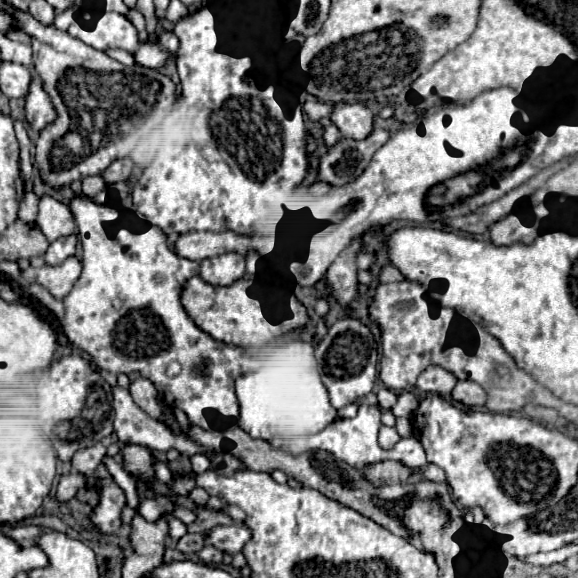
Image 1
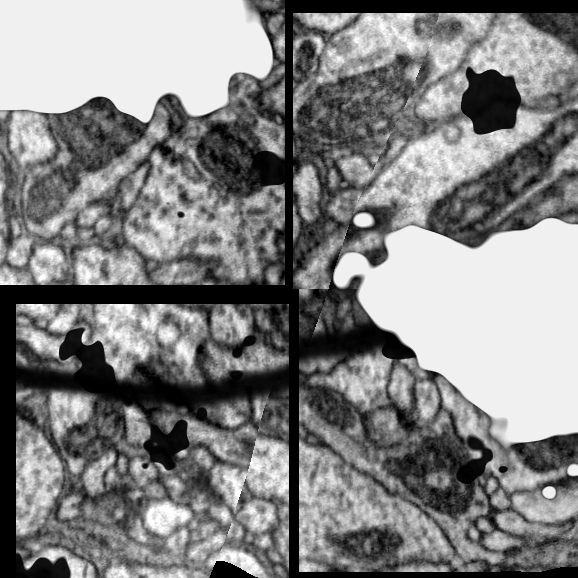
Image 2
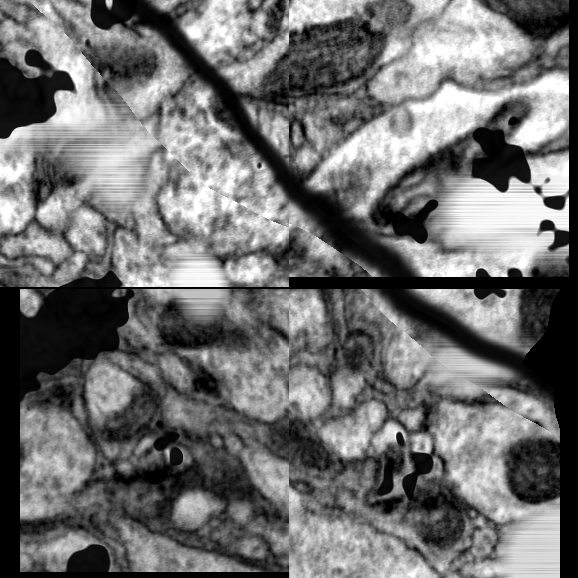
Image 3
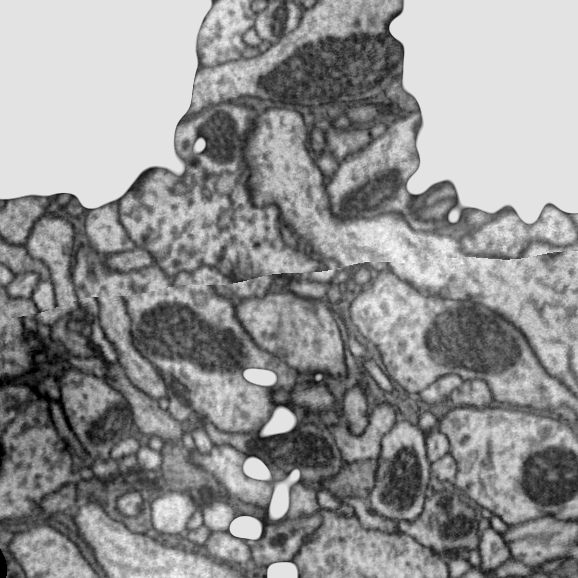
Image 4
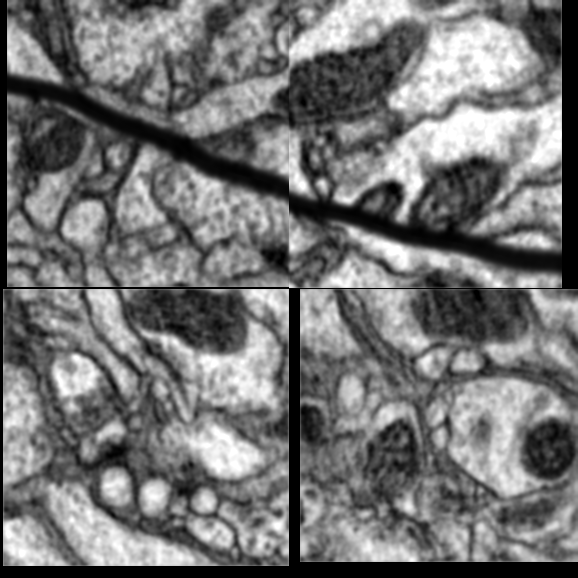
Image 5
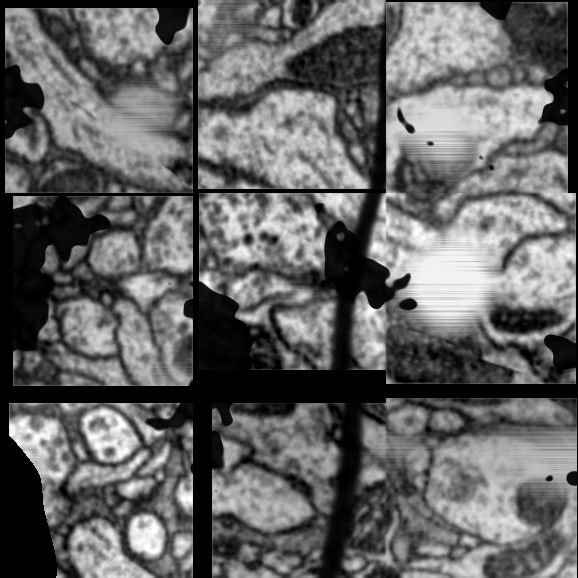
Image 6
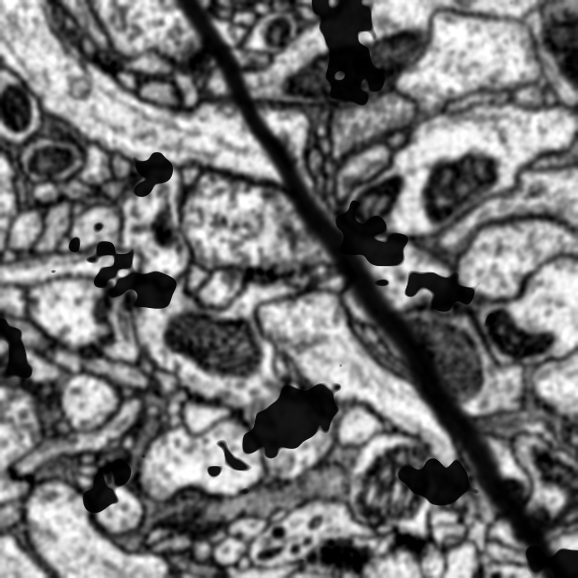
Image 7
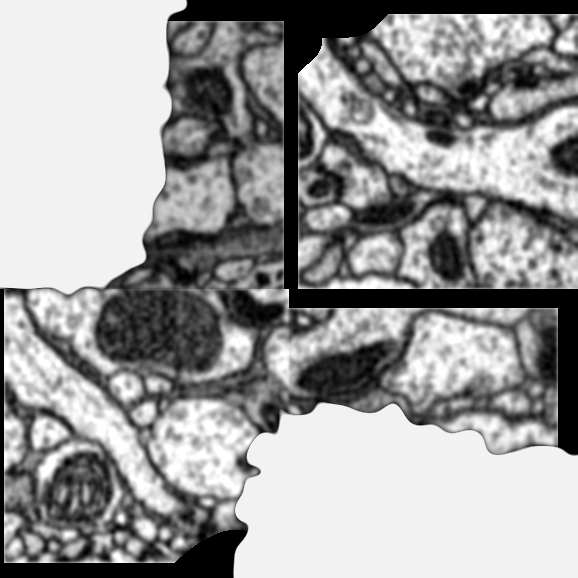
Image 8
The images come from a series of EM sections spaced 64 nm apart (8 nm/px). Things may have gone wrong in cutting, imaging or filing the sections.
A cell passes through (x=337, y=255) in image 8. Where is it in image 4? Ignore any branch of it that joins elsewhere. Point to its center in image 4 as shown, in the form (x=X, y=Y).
(x=370, y=27)

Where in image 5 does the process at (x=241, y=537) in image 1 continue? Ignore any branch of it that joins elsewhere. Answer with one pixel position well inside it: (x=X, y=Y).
(x=260, y=533)

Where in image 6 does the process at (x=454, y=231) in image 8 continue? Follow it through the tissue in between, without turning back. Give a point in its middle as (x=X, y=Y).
(x=172, y=245)

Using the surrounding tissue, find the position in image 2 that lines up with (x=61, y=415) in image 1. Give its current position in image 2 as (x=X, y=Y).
(x=70, y=420)

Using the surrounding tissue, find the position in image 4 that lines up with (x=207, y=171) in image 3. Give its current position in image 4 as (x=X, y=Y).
(x=192, y=198)

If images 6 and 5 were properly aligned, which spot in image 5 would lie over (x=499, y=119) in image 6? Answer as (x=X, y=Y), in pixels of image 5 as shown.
(x=523, y=144)

